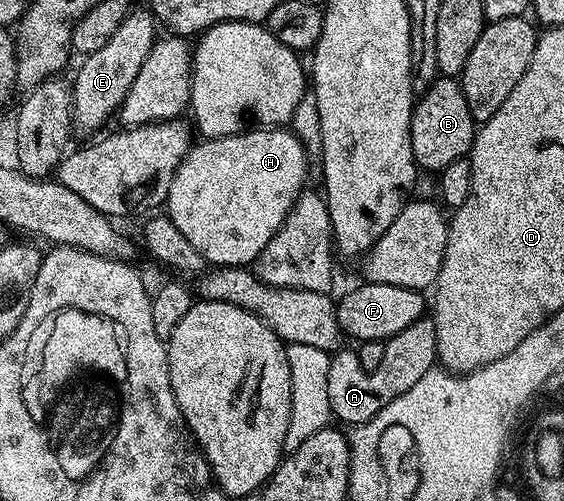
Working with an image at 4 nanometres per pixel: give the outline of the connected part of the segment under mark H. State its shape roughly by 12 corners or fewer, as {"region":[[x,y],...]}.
{"region":[[289,128],[201,140],[167,216],[214,267],[248,267],[309,162]]}

